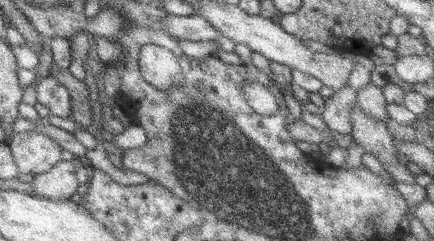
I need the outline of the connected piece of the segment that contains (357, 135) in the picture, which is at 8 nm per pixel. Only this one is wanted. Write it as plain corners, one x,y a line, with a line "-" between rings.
356,104
350,113
351,134
360,149
373,156
395,183
412,185
414,176
396,158
393,138
384,122
368,118

